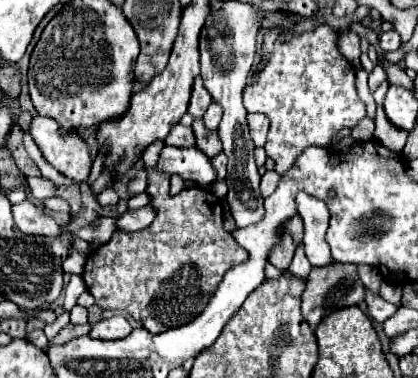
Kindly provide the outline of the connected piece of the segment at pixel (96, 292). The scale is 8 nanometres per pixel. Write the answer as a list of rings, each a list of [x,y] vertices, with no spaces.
[[[162,141],[150,143],[142,151],[142,161],[148,169],[148,193],[152,195],[152,205],[156,207],[156,219],[142,231],[114,231],[112,239],[104,245],[100,245],[92,255],[88,255],[84,265],[84,283],[88,291],[94,295],[96,305],[110,311],[126,311],[136,321],[142,323],[144,329],[150,333],[164,333],[168,329],[180,327],[184,323],[190,323],[204,311],[208,305],[208,299],[212,297],[212,291],[216,291],[220,279],[228,269],[232,269],[236,263],[248,261],[248,253],[232,239],[232,235],[224,229],[222,219],[222,205],[220,199],[208,191],[198,187],[186,187],[176,197],[168,195],[170,177],[164,173],[154,171],[154,165],[158,161],[160,149],[164,147]]]

